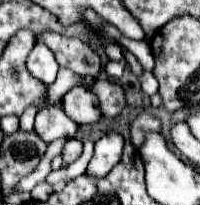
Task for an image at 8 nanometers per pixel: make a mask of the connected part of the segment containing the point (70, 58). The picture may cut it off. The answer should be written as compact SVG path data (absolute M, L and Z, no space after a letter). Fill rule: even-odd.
M44 30L40 40L48 48L52 48L58 64L64 68L70 68L74 74L98 78L98 74L102 72L100 56L86 42L82 42L78 38L68 38L68 36L56 34L52 30Z

